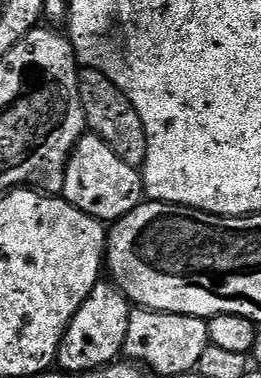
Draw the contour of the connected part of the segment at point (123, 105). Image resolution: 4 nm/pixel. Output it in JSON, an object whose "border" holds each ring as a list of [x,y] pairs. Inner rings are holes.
{"border":[[[81,67],[79,74],[78,94],[82,98],[84,123],[91,135],[102,138],[102,142],[106,142],[106,146],[110,146],[110,150],[114,150],[114,154],[126,162],[126,166],[143,169],[146,162],[146,130],[130,98],[126,98],[126,94],[122,94],[122,90],[118,90],[118,86],[114,86],[114,82],[110,82],[110,78],[98,70]]]}

